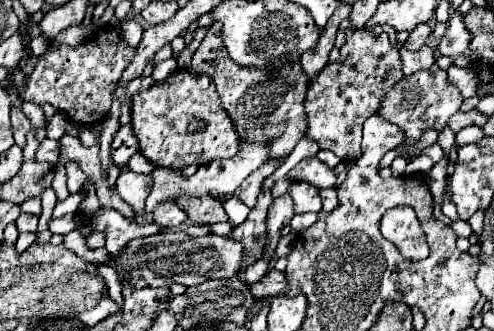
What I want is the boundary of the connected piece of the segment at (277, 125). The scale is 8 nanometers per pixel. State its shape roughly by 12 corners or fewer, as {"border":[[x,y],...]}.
{"border":[[207,29],[189,69],[213,77],[243,143],[287,157],[307,128],[299,63],[239,67]]}

